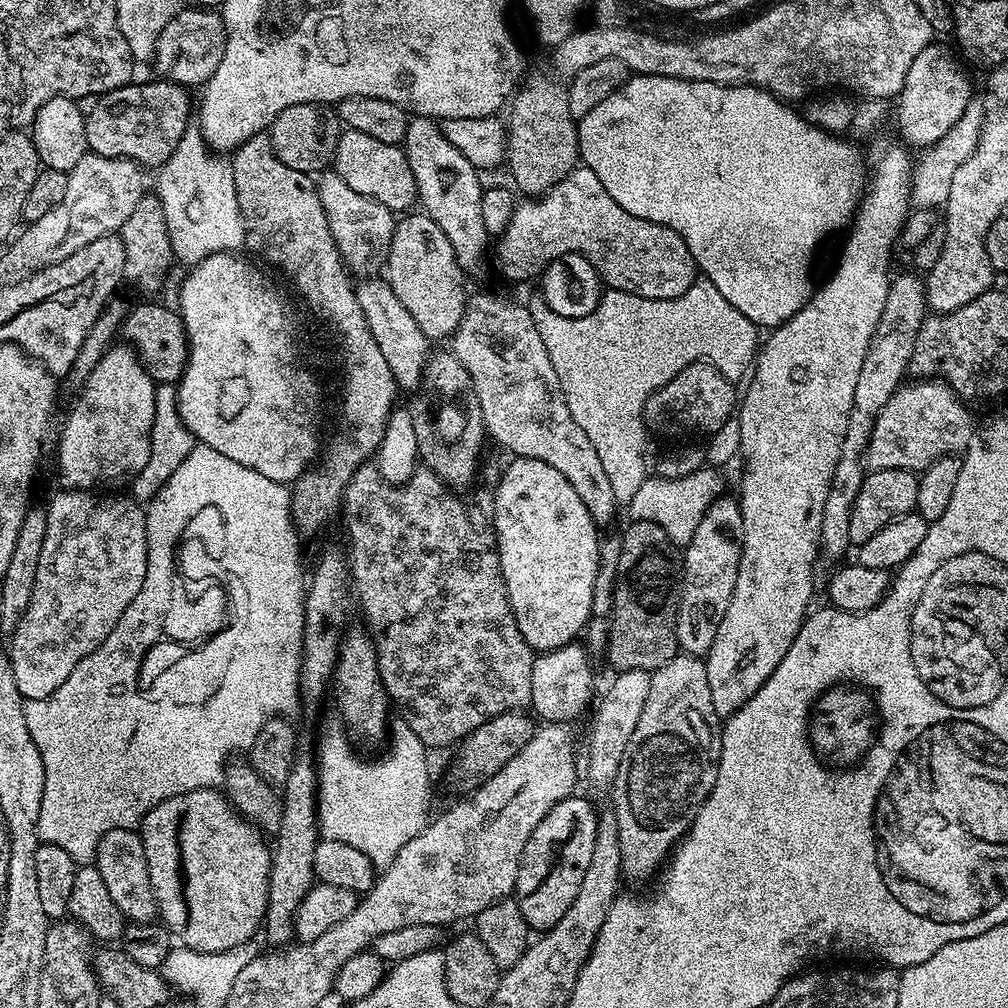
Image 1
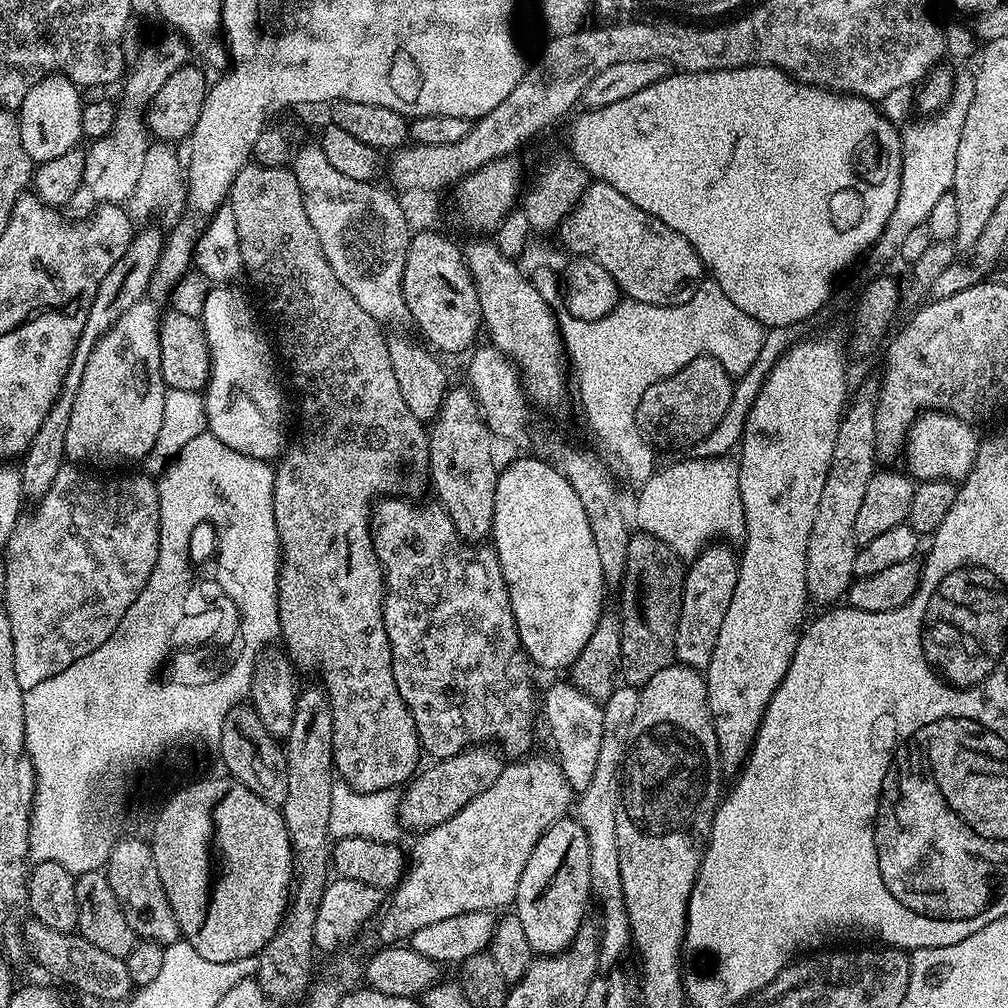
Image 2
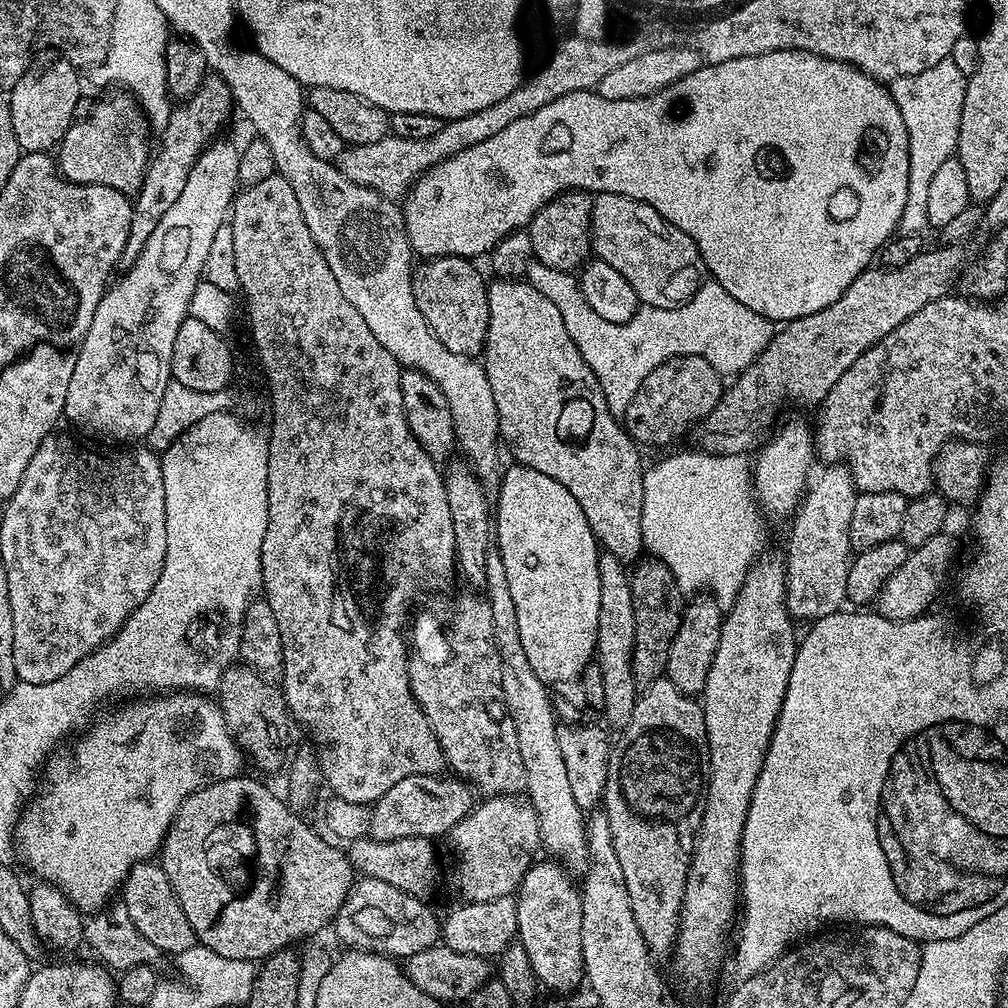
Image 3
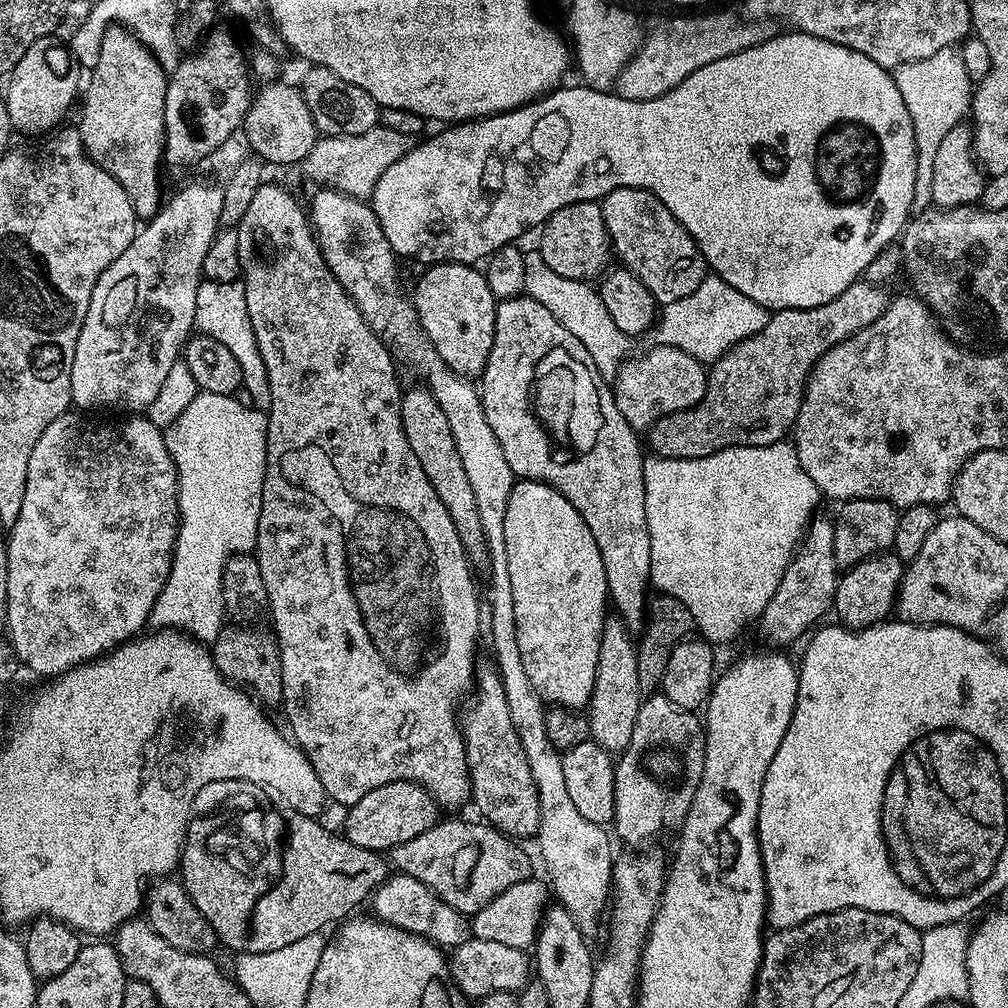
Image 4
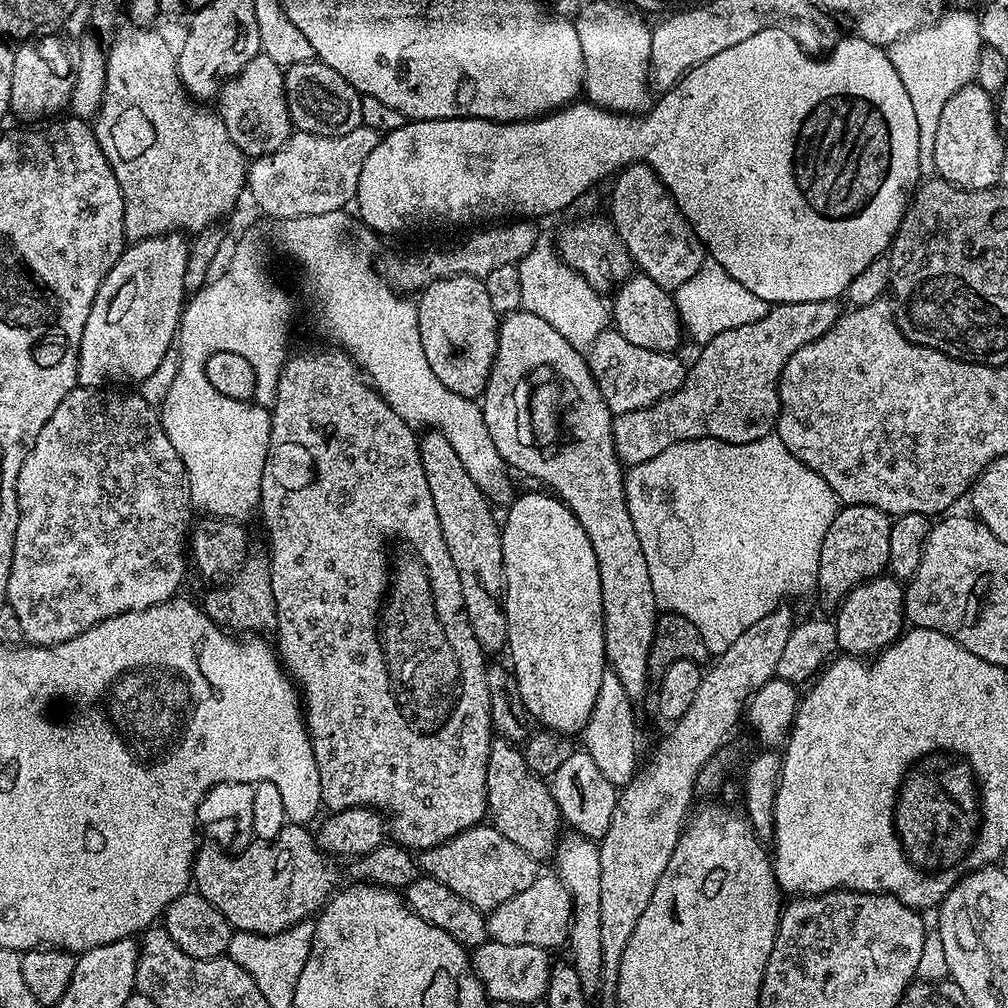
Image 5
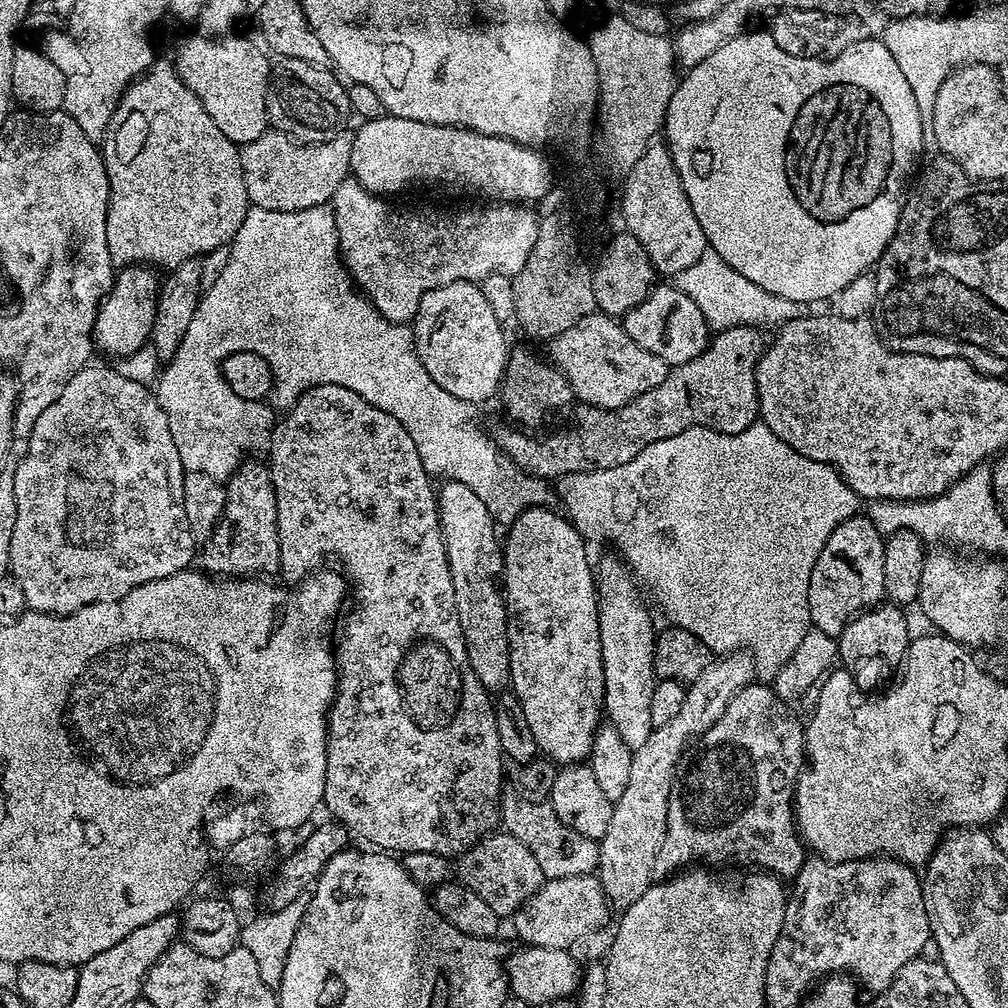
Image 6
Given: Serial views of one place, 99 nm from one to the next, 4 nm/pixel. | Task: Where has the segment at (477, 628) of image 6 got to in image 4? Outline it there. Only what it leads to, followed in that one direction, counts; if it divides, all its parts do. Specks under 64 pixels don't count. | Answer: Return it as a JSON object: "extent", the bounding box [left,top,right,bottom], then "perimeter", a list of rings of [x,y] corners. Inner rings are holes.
{"extent":[400,387,488,565],"perimeter":[[[427,387],[412,388],[400,397],[400,413],[402,414],[402,430],[406,430],[406,438],[410,442],[410,450],[414,450],[418,463],[426,478],[430,478],[430,486],[434,486],[434,494],[442,498],[442,506],[450,514],[454,522],[454,530],[458,530],[458,538],[464,551],[473,565],[483,565],[488,558],[484,548],[482,518],[478,518],[478,505],[474,503],[474,490],[470,486],[466,469],[462,467],[462,458],[458,455],[458,446],[454,443],[454,430],[450,430],[450,422],[446,419],[446,410],[438,406],[432,391]]]}

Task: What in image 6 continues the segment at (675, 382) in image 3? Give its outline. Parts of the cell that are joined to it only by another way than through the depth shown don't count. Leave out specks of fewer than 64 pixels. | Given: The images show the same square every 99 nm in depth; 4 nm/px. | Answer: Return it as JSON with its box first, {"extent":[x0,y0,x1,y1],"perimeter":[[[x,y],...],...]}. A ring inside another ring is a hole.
{"extent":[547,310,670,408],"perimeter":[[[599,310],[587,312],[578,318],[566,330],[547,341],[547,359],[568,379],[577,401],[596,408],[621,408],[626,406],[638,394],[646,394],[646,390],[654,390],[666,378],[670,365],[658,354],[650,354],[650,350],[642,350],[630,334],[626,334],[623,323],[619,319],[604,315]]]}

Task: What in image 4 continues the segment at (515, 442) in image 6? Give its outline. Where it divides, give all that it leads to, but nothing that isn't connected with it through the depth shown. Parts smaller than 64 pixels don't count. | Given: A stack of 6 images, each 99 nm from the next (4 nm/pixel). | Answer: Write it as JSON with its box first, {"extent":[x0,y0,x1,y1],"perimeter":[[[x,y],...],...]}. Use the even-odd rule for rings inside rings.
{"extent":[647,282,890,460],"perimeter":[[[857,282],[851,284],[842,294],[838,294],[838,298],[834,298],[822,306],[814,306],[813,308],[781,308],[773,311],[771,315],[769,315],[768,324],[762,326],[762,330],[758,330],[758,334],[754,334],[750,338],[738,342],[729,352],[722,354],[717,360],[712,361],[708,368],[708,385],[706,386],[706,394],[702,398],[702,402],[698,402],[692,408],[684,408],[680,412],[675,412],[669,416],[663,416],[657,424],[654,424],[651,428],[647,429],[647,447],[649,449],[652,447],[651,451],[658,456],[689,460],[690,458],[706,458],[710,454],[714,454],[723,448],[737,448],[738,446],[770,446],[771,444],[776,444],[780,440],[785,439],[785,437],[793,431],[796,419],[798,418],[798,410],[804,401],[804,385],[808,383],[808,375],[812,373],[812,367],[814,367],[822,358],[822,354],[826,354],[826,350],[838,346],[848,336],[852,336],[858,330],[870,326],[870,322],[874,322],[888,309],[890,296],[889,293],[886,294],[884,291],[885,289],[881,287],[881,285]]]}

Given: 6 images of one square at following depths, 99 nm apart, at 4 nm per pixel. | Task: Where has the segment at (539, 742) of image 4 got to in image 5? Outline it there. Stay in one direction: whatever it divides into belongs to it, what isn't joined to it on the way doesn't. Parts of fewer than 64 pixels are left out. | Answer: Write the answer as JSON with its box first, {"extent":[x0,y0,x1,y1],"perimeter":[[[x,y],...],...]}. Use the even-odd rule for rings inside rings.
{"extent":[554,834,604,994],"perimeter":[[[575,834],[561,835],[554,857],[555,875],[564,884],[572,899],[572,918],[568,926],[566,948],[572,951],[570,962],[582,978],[582,986],[589,994],[599,993],[604,975],[602,966],[602,862],[597,841]]]}

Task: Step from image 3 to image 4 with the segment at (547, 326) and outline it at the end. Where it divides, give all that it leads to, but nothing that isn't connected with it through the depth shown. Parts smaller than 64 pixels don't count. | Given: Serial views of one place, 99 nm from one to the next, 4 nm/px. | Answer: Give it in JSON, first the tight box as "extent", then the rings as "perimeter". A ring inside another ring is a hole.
{"extent":[478,294,652,630],"perimeter":[[[526,294],[515,296],[497,303],[494,342],[478,387],[486,422],[490,422],[494,438],[498,438],[510,470],[521,480],[541,480],[550,485],[582,514],[586,526],[590,526],[590,534],[594,534],[594,542],[598,542],[598,554],[602,554],[611,607],[614,612],[616,608],[615,615],[629,630],[639,629],[646,620],[652,583],[644,485],[646,452],[641,437],[640,440],[636,437],[637,429],[622,418],[613,389],[598,366],[594,366],[594,358],[586,354],[586,346],[542,302],[534,302]]]}

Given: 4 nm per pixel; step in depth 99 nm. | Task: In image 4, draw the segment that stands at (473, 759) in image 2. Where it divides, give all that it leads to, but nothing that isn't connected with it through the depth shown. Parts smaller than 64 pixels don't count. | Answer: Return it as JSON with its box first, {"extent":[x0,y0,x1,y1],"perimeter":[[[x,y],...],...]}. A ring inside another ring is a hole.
{"extent":[342,780,441,854],"perimeter":[[[411,780],[390,782],[386,786],[378,786],[378,790],[370,790],[366,798],[358,798],[358,802],[349,807],[342,835],[354,842],[354,846],[362,846],[362,850],[384,854],[430,830],[438,822],[441,812],[440,805],[421,784]]]}

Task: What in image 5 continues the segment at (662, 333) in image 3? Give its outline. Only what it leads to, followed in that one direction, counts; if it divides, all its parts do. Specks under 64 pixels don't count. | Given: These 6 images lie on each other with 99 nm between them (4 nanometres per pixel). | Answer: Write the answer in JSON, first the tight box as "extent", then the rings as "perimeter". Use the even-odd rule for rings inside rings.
{"extent":[518,234,770,348],"perimeter":[[[544,234],[537,235],[534,250],[530,250],[530,254],[520,260],[518,279],[522,286],[521,309],[538,314],[538,318],[546,318],[546,322],[550,322],[550,326],[554,326],[554,330],[558,330],[558,334],[562,334],[562,338],[566,338],[566,342],[570,342],[575,348],[591,346],[598,334],[602,334],[609,327],[610,308],[605,301],[604,304],[600,301],[603,300],[601,293],[594,291],[586,278],[582,278],[576,269],[561,260],[557,245],[553,241],[551,244]],[[711,258],[705,259],[694,278],[682,282],[682,286],[674,290],[674,299],[683,331],[687,335],[689,332],[700,346],[708,344],[710,338],[722,334],[722,330],[756,324],[758,318],[766,318],[770,307],[766,301],[758,298],[758,294],[746,290],[742,282],[734,282],[734,278],[730,278],[730,274],[726,274],[726,270],[722,270],[722,266],[718,266],[718,262]]]}

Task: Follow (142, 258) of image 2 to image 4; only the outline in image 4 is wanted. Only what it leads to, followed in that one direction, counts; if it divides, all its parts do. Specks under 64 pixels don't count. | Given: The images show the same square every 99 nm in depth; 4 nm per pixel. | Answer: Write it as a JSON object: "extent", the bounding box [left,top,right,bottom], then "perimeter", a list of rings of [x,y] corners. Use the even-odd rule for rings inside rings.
{"extent":[162,30,254,172],"perimeter":[[[212,30],[203,37],[202,43],[195,50],[189,51],[187,55],[180,61],[180,65],[168,76],[168,85],[166,86],[166,94],[164,95],[164,155],[162,157],[162,164],[165,169],[168,168],[172,172],[180,172],[183,168],[192,168],[199,160],[207,158],[211,152],[216,152],[232,135],[241,131],[244,119],[248,113],[248,107],[252,105],[254,99],[254,88],[248,85],[250,81],[250,64],[246,59],[244,60],[244,52],[240,49],[240,44],[228,32],[216,32]]]}

